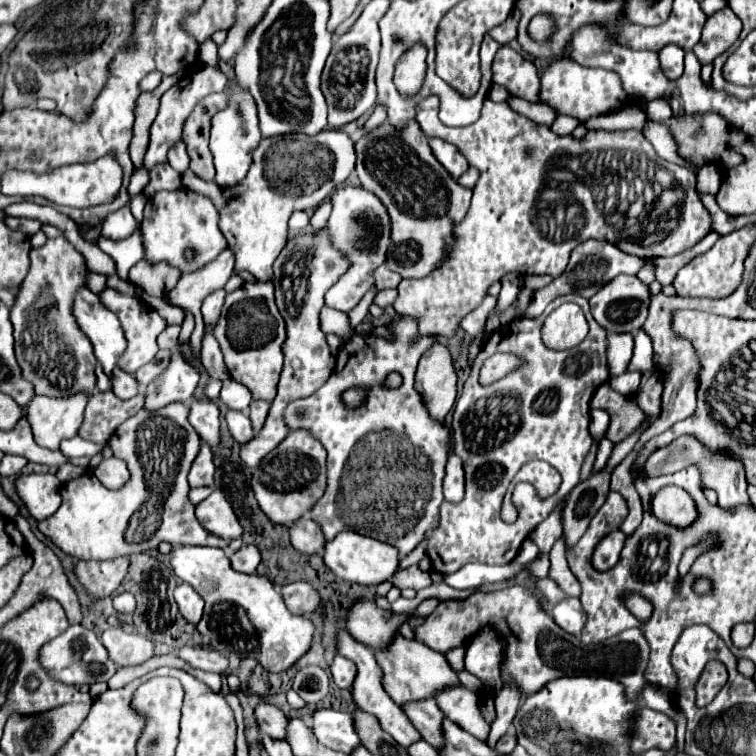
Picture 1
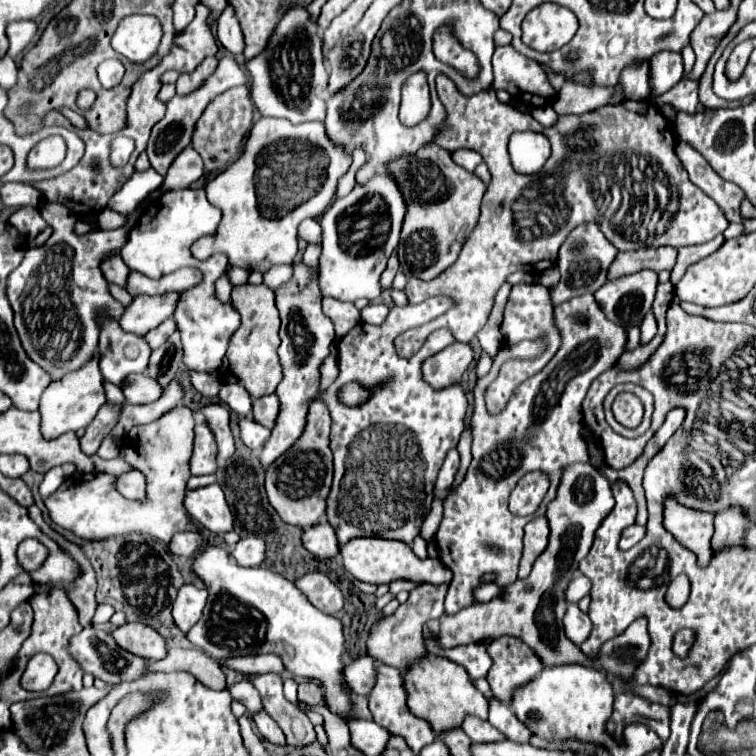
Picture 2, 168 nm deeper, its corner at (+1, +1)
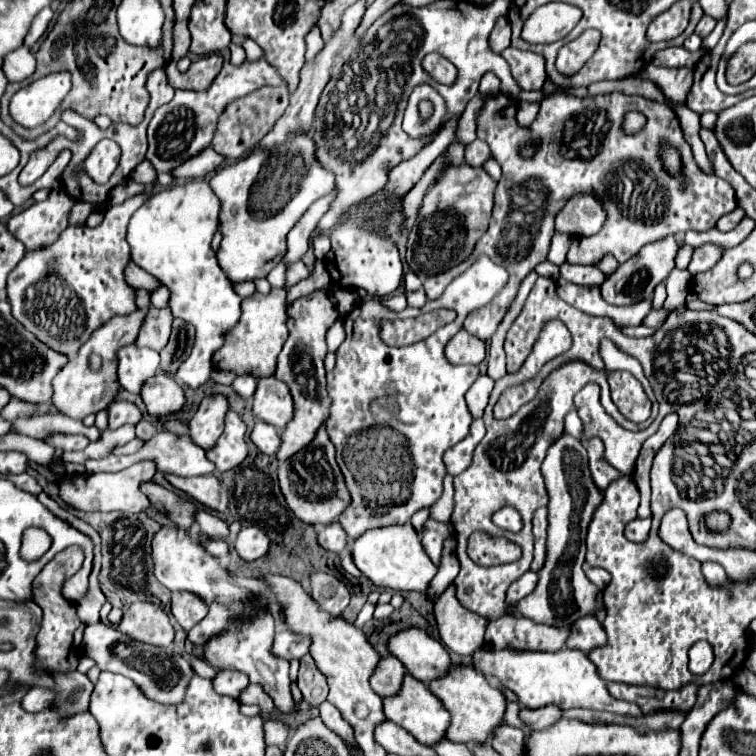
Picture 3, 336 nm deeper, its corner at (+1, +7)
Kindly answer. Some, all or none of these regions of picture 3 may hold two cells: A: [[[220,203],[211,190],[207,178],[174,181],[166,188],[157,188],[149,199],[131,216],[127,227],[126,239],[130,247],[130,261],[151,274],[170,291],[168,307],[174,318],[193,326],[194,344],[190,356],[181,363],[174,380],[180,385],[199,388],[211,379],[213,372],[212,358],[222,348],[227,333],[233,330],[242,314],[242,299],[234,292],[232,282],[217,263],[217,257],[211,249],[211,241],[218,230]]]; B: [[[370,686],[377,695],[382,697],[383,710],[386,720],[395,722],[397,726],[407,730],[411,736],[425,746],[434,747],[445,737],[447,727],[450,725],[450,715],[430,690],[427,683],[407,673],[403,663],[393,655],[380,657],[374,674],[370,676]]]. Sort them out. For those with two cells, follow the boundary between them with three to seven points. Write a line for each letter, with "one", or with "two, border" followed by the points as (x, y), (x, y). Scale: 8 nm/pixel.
A: one
B: two, border (406, 672), (402, 676), (401, 687), (390, 696), (382, 697)

